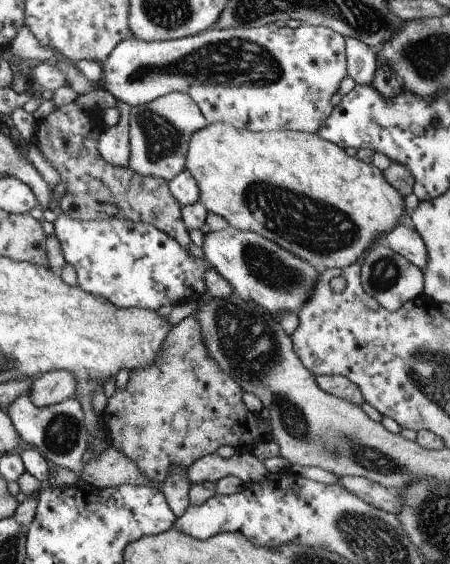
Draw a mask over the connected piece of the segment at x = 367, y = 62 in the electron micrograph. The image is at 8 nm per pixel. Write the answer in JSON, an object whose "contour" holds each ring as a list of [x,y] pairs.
{"contour":[[[346,36],[345,54],[348,57],[348,75],[357,83],[372,83],[378,64],[376,49],[362,40]]]}

